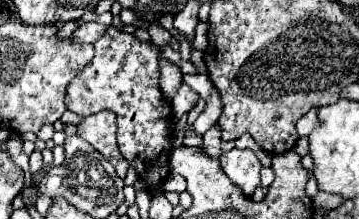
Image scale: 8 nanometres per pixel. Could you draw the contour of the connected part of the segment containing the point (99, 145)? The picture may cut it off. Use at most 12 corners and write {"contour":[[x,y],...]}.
{"contour":[[115,113],[85,117],[77,135],[111,161],[125,179],[127,161],[115,141]]}

